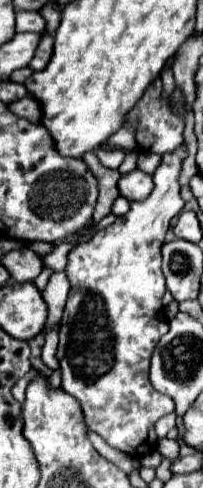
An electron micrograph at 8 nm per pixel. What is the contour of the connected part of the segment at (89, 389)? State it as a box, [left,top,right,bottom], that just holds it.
[56,145,184,457]

